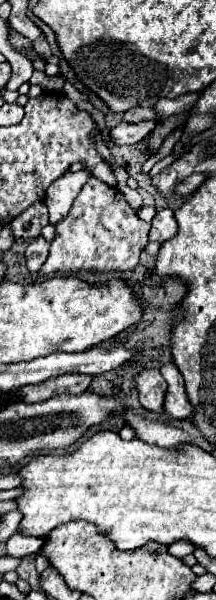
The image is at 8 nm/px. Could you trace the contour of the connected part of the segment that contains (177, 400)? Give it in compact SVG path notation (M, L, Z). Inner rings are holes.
M167 363L161 367L161 375L165 377L165 381L169 385L169 391L165 395L165 413L171 419L179 419L179 421L189 419L195 409L187 399L183 377L181 377L179 369L173 363Z

